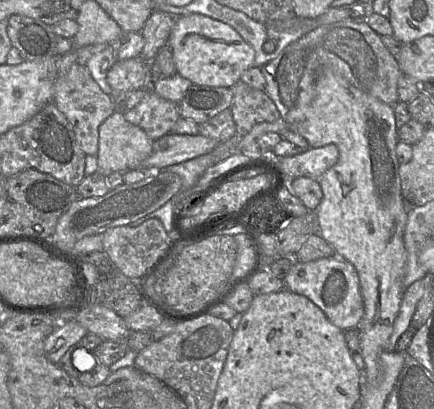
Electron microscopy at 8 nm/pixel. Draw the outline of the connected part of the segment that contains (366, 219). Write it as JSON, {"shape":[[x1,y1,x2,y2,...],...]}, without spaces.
{"shape":[[320,69,314,97,302,121,287,124,280,117,271,123,257,124,246,135,235,134,209,153,161,170,177,174,182,188,190,189,207,168,240,153,243,147,266,133,280,134,286,129,304,137,311,148,334,144,339,150,336,164,316,179,323,192,323,198,314,211,317,232,332,246,336,255,354,266,358,274,364,309,356,327,364,363,362,378,369,384,377,384,382,376,379,356,385,351,405,292,403,279,407,262,403,236,408,211,402,196,400,163,396,156,399,139,394,106,362,92,338,72]]}

